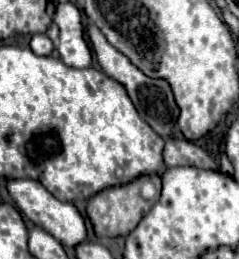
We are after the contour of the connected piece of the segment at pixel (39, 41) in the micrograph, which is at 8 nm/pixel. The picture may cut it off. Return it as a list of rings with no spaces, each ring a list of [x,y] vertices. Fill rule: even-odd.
[[[34,34],[32,40],[30,40],[30,48],[32,48],[36,54],[40,54],[40,56],[48,56],[54,46],[52,46],[50,38],[46,38],[46,34]]]

